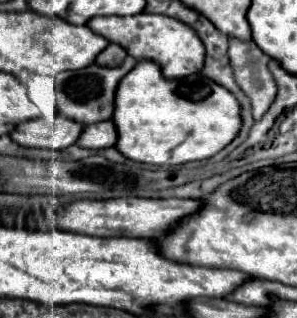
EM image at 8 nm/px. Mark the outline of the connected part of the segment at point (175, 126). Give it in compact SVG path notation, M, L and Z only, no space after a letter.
M139 61L117 87L113 123L117 125L117 151L131 161L147 165L181 165L209 159L219 153L241 127L237 99L203 75L165 79L153 61Z

